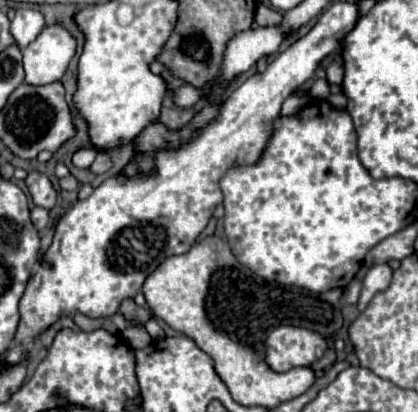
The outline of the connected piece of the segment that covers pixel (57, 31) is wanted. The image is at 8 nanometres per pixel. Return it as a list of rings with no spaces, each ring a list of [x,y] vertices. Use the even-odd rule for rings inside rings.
[[[45,26],[43,32],[37,36],[37,40],[31,42],[23,50],[25,84],[45,86],[45,84],[61,80],[61,76],[65,74],[65,70],[67,70],[73,54],[75,54],[75,38],[63,26]]]

